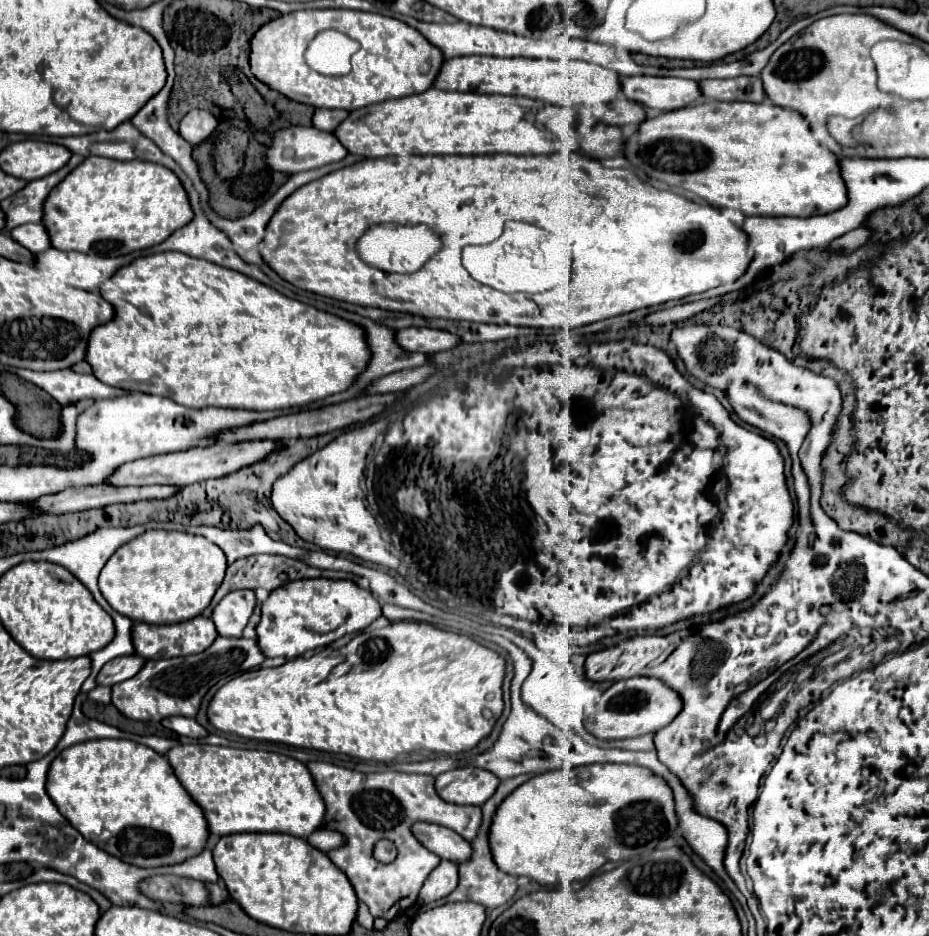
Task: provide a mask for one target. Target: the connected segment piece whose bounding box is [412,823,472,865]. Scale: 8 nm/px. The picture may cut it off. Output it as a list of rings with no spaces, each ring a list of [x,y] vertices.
[[[416,823],[412,827],[416,839],[428,847],[432,853],[436,853],[442,859],[448,859],[456,865],[468,861],[472,857],[472,845],[464,841],[458,833],[452,829],[440,827],[440,825],[430,825],[430,823]]]

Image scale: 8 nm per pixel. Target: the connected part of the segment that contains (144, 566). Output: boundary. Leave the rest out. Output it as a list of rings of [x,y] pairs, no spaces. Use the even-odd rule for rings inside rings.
[[[146,531],[122,545],[100,573],[100,591],[114,611],[150,625],[198,617],[212,601],[226,571],[226,557],[206,537],[178,531]]]

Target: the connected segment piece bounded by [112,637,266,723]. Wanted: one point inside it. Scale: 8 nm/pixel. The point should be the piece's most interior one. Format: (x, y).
(165, 687)

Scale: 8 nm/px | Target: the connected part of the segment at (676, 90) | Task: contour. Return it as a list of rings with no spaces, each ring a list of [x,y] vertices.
[[[622,77],[628,99],[658,111],[674,111],[702,99],[698,81],[678,77]]]

